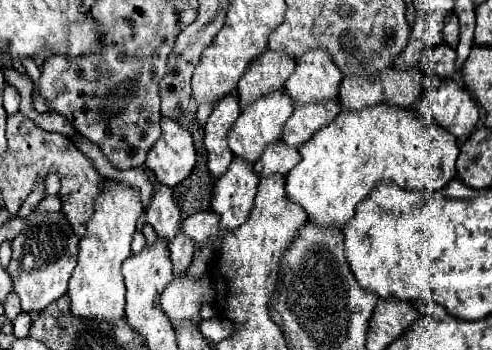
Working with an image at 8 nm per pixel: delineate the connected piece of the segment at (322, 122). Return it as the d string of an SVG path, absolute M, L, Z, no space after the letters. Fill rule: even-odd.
M329 100L325 104L297 106L293 116L283 126L283 138L281 140L291 148L299 148L319 128L327 126L339 112L341 112L341 106L337 100Z

